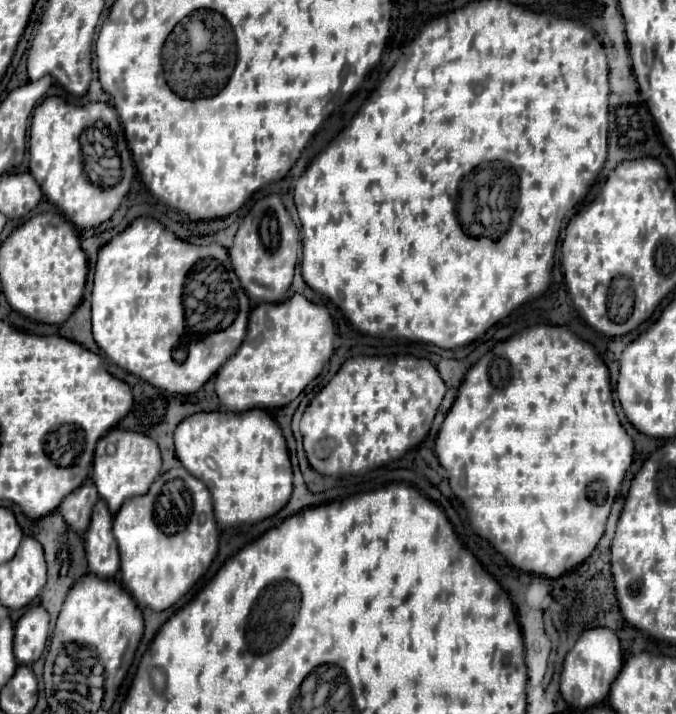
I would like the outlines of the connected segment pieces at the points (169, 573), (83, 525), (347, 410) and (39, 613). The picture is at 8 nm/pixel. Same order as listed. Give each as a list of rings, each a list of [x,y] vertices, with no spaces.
[[[184,466],[168,470],[168,472],[164,472],[162,476],[158,476],[154,480],[154,486],[150,486],[150,490],[144,496],[130,498],[122,504],[122,510],[118,510],[118,514],[114,514],[114,536],[116,536],[118,548],[120,548],[120,574],[122,574],[122,584],[126,586],[126,590],[134,596],[134,600],[138,602],[140,608],[148,606],[148,608],[158,610],[158,612],[166,610],[172,604],[176,604],[198,582],[198,578],[210,568],[210,564],[216,556],[216,550],[218,550],[218,524],[214,522],[214,508],[212,508],[212,502],[210,502],[210,490],[206,490],[204,482],[198,482],[198,478],[194,478]]]
[[[84,482],[78,490],[74,490],[72,494],[68,494],[62,504],[60,504],[60,512],[66,520],[66,524],[78,532],[84,534],[84,530],[88,528],[90,522],[90,514],[92,514],[92,506],[98,500],[98,490],[94,490],[94,482]]]
[[[412,354],[390,364],[384,356],[354,356],[306,406],[300,420],[308,462],[320,474],[358,474],[388,464],[418,446],[446,394],[446,384],[430,360]]]
[[[28,606],[16,622],[14,656],[18,664],[32,664],[42,656],[48,640],[48,612],[38,606]]]

